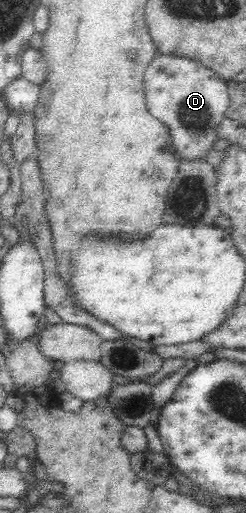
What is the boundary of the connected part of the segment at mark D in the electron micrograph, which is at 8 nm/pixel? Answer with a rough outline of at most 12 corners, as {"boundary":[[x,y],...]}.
{"boundary":[[155,55],[147,111],[180,161],[206,161],[227,119],[227,82]]}

